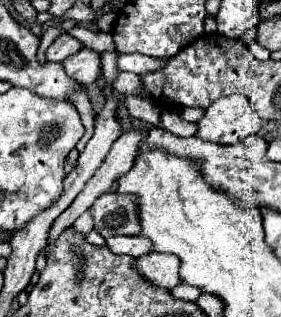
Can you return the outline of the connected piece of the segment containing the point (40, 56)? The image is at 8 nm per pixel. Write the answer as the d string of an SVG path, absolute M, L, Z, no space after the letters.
M58 22L52 27L50 27L45 34L40 39L40 45L37 51L37 59L40 64L44 64L46 62L45 52L49 45L51 45L56 38L60 35L60 25L62 22Z

